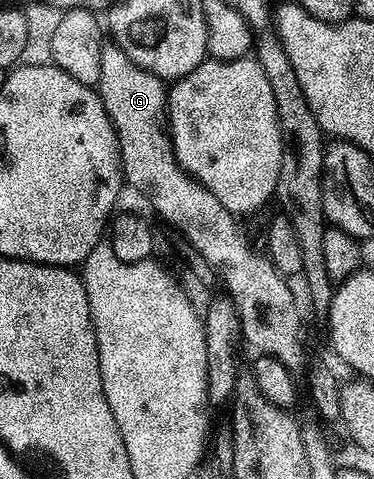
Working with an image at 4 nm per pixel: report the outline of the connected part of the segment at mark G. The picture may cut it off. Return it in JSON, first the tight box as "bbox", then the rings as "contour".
{"bbox":[98,44,306,376],"contour":[[[115,44],[105,45],[104,51],[102,52],[102,76],[98,83],[98,93],[102,104],[106,108],[106,112],[110,116],[112,121],[112,127],[116,133],[116,139],[118,140],[118,148],[120,149],[120,168],[122,171],[122,178],[125,183],[128,182],[137,190],[140,194],[145,194],[148,197],[148,202],[165,218],[166,221],[170,222],[188,241],[187,245],[191,249],[196,250],[202,257],[204,257],[219,275],[228,281],[228,286],[232,291],[230,291],[230,296],[235,302],[238,312],[240,313],[240,323],[242,324],[242,332],[244,333],[244,342],[247,345],[252,345],[257,355],[273,358],[278,360],[278,364],[282,364],[293,376],[299,375],[305,369],[306,361],[304,362],[304,334],[300,331],[300,310],[296,307],[296,298],[292,295],[292,290],[288,287],[290,284],[289,279],[284,277],[272,266],[271,260],[268,259],[263,253],[251,254],[248,251],[248,246],[244,243],[244,238],[240,235],[240,230],[236,224],[238,222],[237,215],[230,213],[226,208],[222,208],[222,204],[218,201],[218,196],[214,196],[214,192],[210,192],[210,188],[206,188],[202,185],[197,178],[192,177],[192,175],[187,174],[183,167],[180,166],[179,160],[176,158],[176,152],[172,147],[172,135],[168,127],[168,90],[166,89],[165,79],[154,76],[150,72],[146,72],[138,64],[134,64],[134,60],[130,60],[130,56],[126,56],[126,52],[122,52],[119,46]]]}

